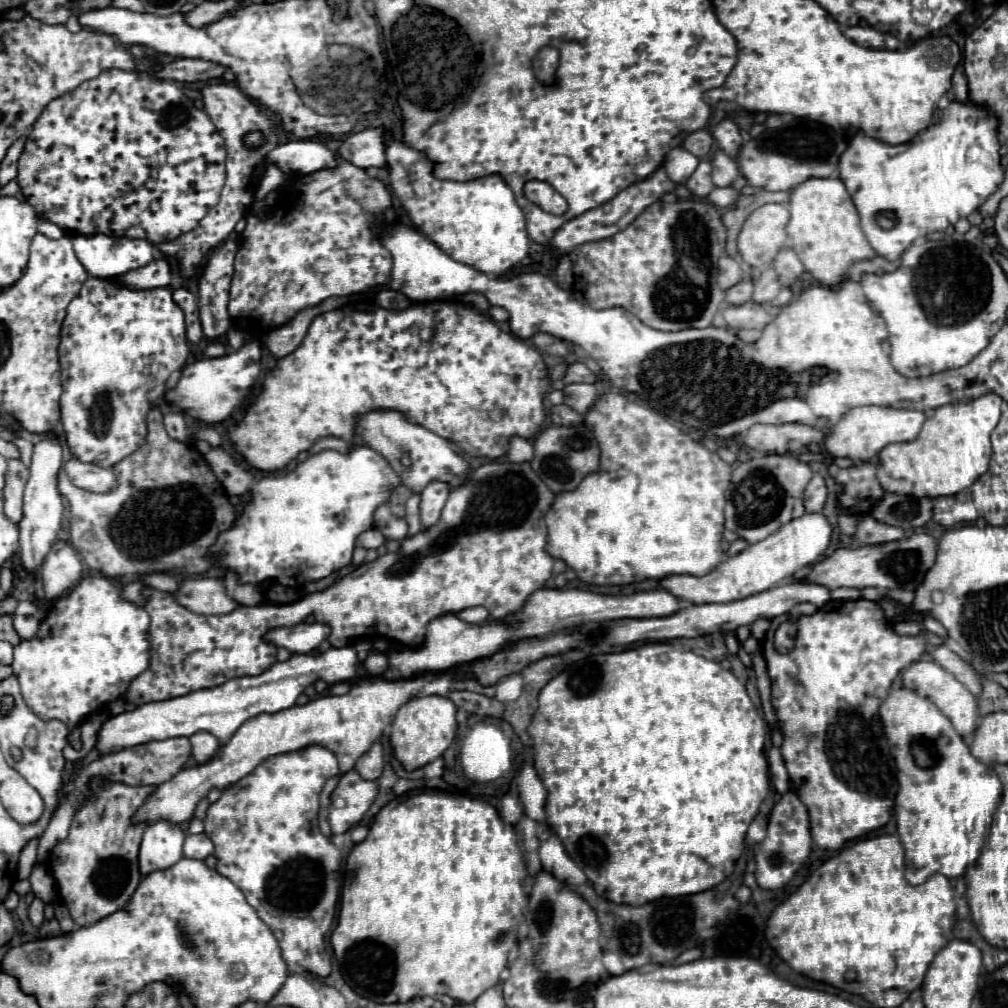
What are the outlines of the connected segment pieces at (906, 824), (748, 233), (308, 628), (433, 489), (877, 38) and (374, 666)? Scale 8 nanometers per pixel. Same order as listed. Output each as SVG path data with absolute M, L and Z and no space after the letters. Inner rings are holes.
M892 689L888 699L880 707L884 733L888 737L890 751L896 759L898 793L894 803L894 815L900 841L906 849L906 879L912 885L924 883L930 875L942 873L946 877L958 877L970 863L976 861L984 837L990 831L994 811L1002 797L1002 783L994 769L982 765L954 731L950 719L930 701L918 697L910 689Z
M770 203L758 207L746 219L738 235L738 251L742 261L752 267L768 267L776 253L788 245L788 219L788 205Z
M300 623L294 627L280 627L266 635L276 647L286 647L292 653L310 653L330 635L330 627L324 623Z
M432 481L422 493L420 493L420 525L422 531L430 529L438 519L440 511L448 499L450 487L440 481Z
M848 27L844 31L844 35L862 47L874 47L874 49L884 49L884 47L898 49L898 47L902 47L896 37L890 37L890 35L876 31L872 27Z
M370 649L368 657L364 661L364 669L370 675L382 675L388 669L388 651L378 651L378 649Z

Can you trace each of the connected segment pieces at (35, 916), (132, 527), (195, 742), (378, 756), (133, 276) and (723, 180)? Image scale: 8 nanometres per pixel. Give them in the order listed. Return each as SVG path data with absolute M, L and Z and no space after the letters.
M34 897L34 901L30 903L30 907L28 907L28 915L30 915L30 921L36 925L36 927L40 927L42 925L42 921L44 921L44 901L42 899L38 899L38 897Z
M152 407L148 413L148 437L142 449L116 463L112 469L118 473L118 487L110 493L80 493L62 469L58 473L58 491L70 505L70 541L90 569L108 579L120 579L120 583L126 585L148 573L200 575L216 563L216 555L210 553L210 547L222 531L232 527L236 509L198 449L190 443L176 441L166 433L160 407Z
M198 731L190 737L192 741L192 749L194 749L194 761L198 765L204 765L208 763L214 755L216 755L216 749L218 749L218 739L206 731Z
M374 743L358 761L356 761L356 771L364 777L364 779L372 779L376 781L382 775L382 767L384 767L384 747L382 743Z
M166 259L152 261L140 269L128 271L112 281L118 281L120 285L128 289L156 289L156 287L168 287L170 285L170 263Z
M716 151L712 157L712 181L716 187L730 187L740 175L736 161L732 161L724 151Z

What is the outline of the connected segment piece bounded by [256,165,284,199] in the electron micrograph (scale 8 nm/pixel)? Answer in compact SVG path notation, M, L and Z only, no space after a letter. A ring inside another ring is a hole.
M268 165L266 173L264 173L264 179L262 179L260 187L258 187L256 199L264 199L272 189L280 187L282 181L284 181L284 171L280 167L276 167L276 165Z

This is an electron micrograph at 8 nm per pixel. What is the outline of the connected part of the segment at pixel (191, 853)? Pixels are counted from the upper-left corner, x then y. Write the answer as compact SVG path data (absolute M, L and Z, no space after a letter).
M200 833L200 835L186 835L184 839L184 857L190 857L190 859L206 859L208 855L214 853L214 845L212 841Z

